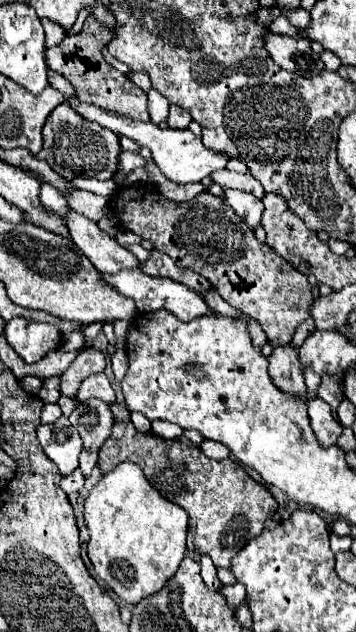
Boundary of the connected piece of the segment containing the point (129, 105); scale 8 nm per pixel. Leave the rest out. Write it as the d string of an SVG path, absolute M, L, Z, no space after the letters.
M97 21L97 25L87 23L81 33L67 35L59 45L49 47L45 51L45 63L47 63L49 69L63 75L75 87L81 101L93 103L97 107L103 107L103 109L109 109L109 111L115 111L115 113L121 113L121 115L129 115L129 117L139 119L139 121L149 121L145 91L135 87L129 79L125 79L125 75L119 75L103 59L101 47L107 45L109 41L111 41L109 27L105 27L99 21Z

